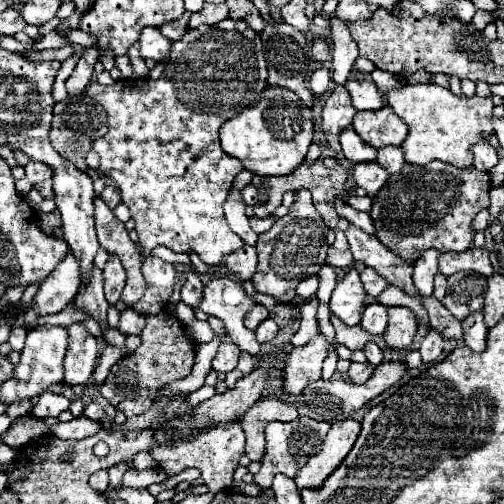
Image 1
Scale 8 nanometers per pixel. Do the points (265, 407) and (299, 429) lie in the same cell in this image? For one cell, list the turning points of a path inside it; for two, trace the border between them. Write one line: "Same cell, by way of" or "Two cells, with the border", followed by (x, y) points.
Two cells, with the border (260, 462), (264, 457), (266, 449), (265, 429), (267, 425), (275, 421), (290, 423), (300, 416)

